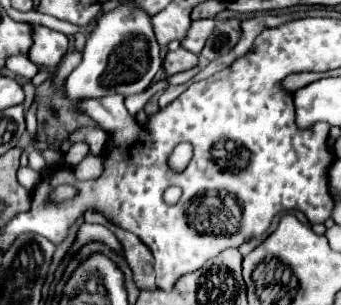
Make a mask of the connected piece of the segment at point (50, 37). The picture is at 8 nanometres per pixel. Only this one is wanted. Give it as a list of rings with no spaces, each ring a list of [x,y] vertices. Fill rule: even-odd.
[[[34,25],[34,43],[28,51],[30,61],[44,65],[44,67],[54,67],[58,65],[58,59],[68,51],[68,37],[64,33],[52,31],[44,25]]]

